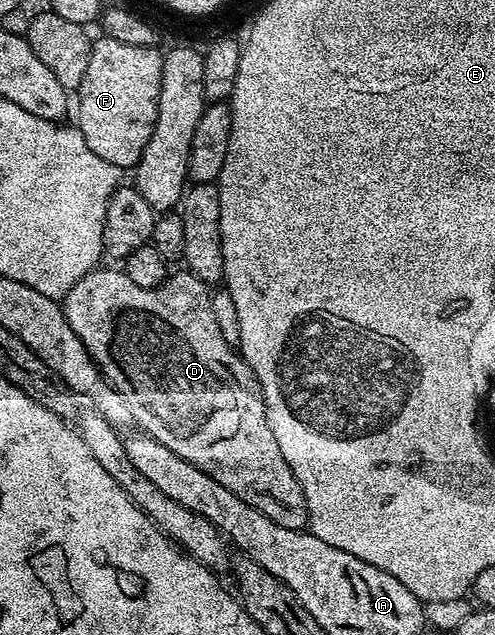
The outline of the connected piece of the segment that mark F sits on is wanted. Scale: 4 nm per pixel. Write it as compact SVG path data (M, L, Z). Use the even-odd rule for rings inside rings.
M98 37L93 42L93 51L87 64L87 72L83 76L83 84L79 91L81 103L76 103L77 122L82 136L85 137L87 148L95 152L107 164L118 168L136 167L137 161L143 156L143 148L147 148L147 140L151 140L151 132L157 123L157 97L161 91L161 60L160 49L151 46L123 44L114 38Z

